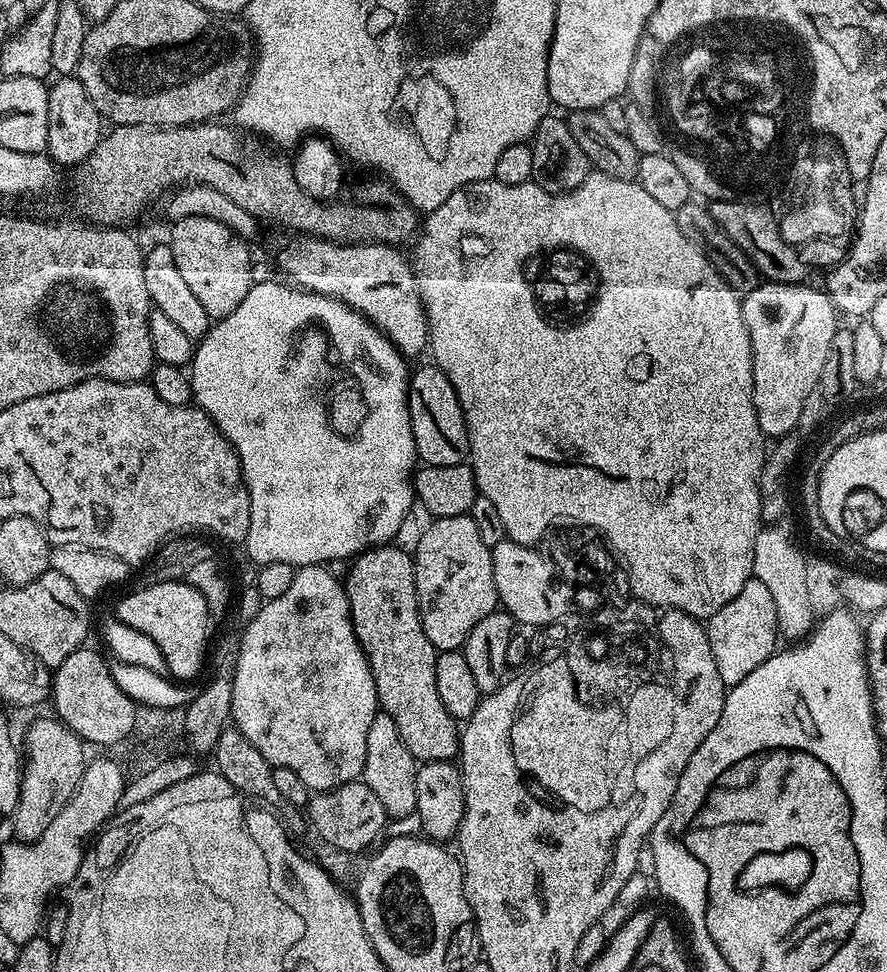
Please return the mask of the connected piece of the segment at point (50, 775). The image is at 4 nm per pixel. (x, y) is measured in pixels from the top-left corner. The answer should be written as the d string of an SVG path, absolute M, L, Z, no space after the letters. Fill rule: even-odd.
M55 718L36 720L24 736L23 751L26 763L20 777L20 801L15 812L11 813L15 839L21 842L36 840L50 826L50 822L70 802L74 790L84 773L86 755L85 741L81 740Z

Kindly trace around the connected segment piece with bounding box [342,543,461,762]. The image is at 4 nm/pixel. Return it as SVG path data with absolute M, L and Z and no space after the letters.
M390 543L367 548L347 565L348 577L345 575L342 583L350 602L354 634L374 674L379 707L394 718L406 750L417 762L455 761L461 729L450 710L442 706L442 698L438 698L438 682L434 682L438 653L426 638L426 630L422 630L413 557L396 547Z

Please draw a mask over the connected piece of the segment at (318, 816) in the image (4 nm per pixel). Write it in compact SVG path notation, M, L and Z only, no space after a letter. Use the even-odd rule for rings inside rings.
M351 780L349 784L332 788L329 792L315 793L309 799L306 820L310 828L312 824L319 839L338 846L338 850L353 854L361 854L360 852L364 851L367 853L385 835L383 832L386 832L390 824L390 817L386 814L382 802L378 802L374 790L370 790L370 786L360 780Z

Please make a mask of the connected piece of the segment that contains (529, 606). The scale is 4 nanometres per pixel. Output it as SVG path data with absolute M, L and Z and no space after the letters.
M509 539L498 542L498 546L491 550L496 599L499 607L509 612L517 625L543 626L562 616L566 594L559 589L557 579L550 576L550 566L544 552L536 552L540 550Z

